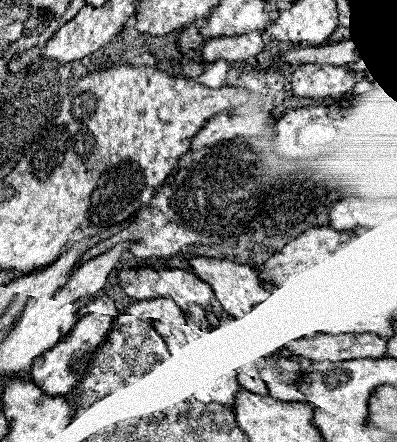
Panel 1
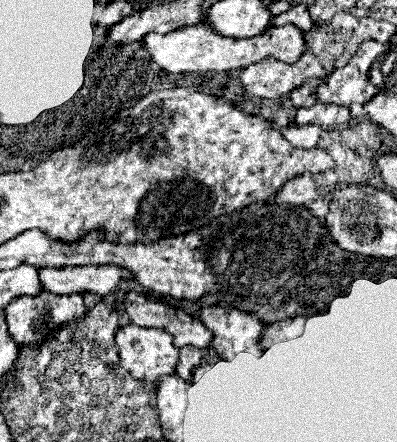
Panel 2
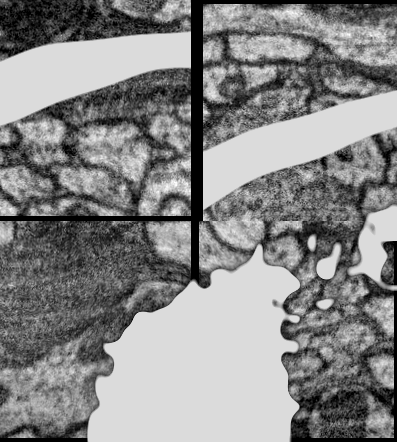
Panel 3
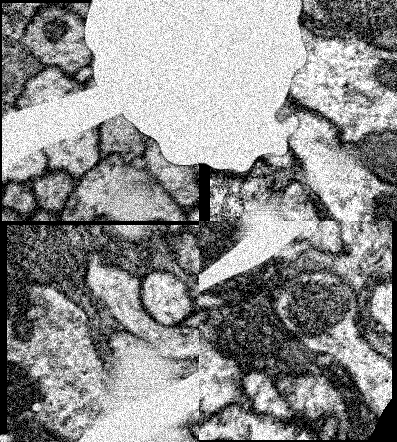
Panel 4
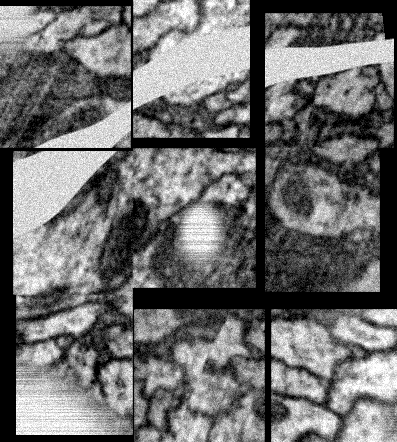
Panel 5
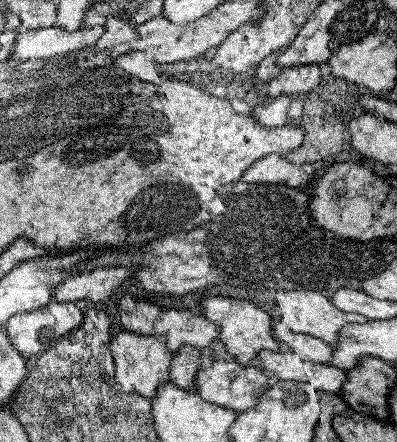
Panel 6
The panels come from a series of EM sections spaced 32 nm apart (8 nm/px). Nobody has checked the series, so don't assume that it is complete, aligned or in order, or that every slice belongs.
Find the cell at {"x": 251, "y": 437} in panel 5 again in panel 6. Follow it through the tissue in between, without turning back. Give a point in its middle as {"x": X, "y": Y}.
{"x": 282, "y": 425}

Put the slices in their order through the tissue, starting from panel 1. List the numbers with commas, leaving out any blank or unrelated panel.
1, 6, 5, 2, 3, 4

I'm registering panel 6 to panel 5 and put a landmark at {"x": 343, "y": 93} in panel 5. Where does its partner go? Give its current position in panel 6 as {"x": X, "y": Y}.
{"x": 365, "y": 65}

